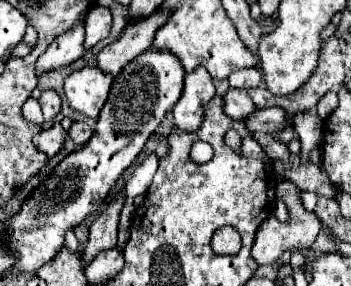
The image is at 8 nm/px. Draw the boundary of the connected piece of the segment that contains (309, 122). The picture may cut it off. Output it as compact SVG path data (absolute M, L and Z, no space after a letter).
M298 112L292 122L300 140L300 164L310 166L310 152L318 146L318 140L322 138L324 120L316 112Z

